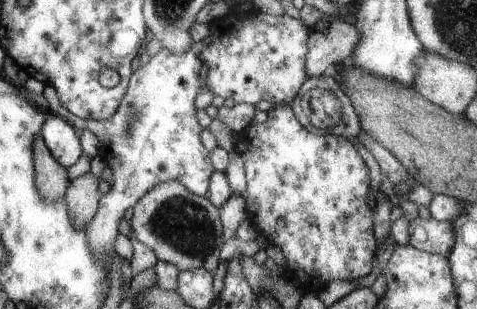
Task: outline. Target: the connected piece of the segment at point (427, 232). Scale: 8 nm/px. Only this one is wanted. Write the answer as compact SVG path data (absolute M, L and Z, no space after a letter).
M418 216L408 223L409 245L431 254L447 256L454 243L456 233L451 222L423 219Z

